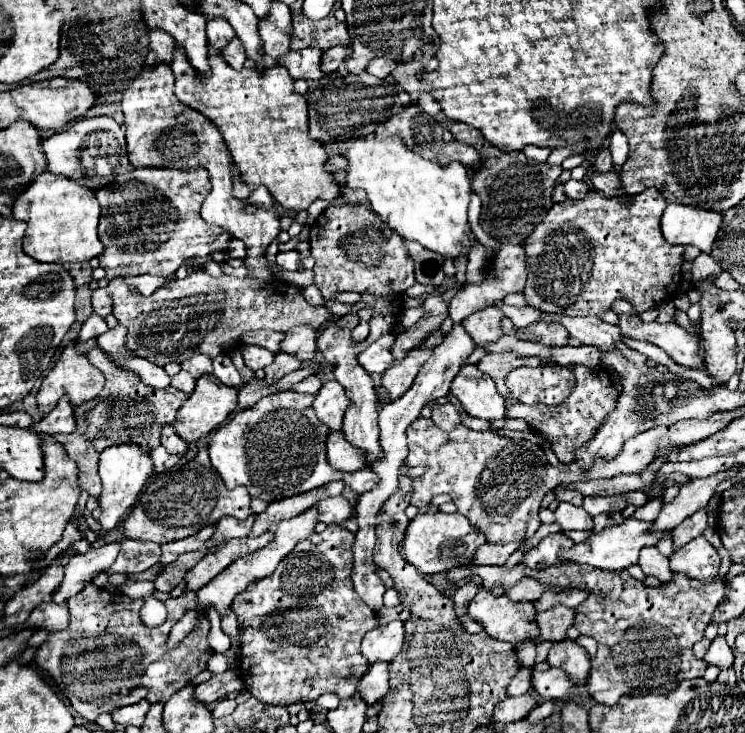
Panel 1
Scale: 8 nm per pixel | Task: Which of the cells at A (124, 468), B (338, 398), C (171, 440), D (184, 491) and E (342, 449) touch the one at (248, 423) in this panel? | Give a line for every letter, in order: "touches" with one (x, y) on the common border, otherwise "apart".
A: apart
B: touches (317, 416)
C: apart
D: touches (221, 476)
E: touches (330, 461)

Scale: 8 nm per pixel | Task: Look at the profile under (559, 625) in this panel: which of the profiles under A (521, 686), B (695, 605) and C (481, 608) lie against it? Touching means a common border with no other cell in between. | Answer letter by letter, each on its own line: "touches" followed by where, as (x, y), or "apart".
A: apart
B: touches (574, 617)
C: touches (538, 626)

